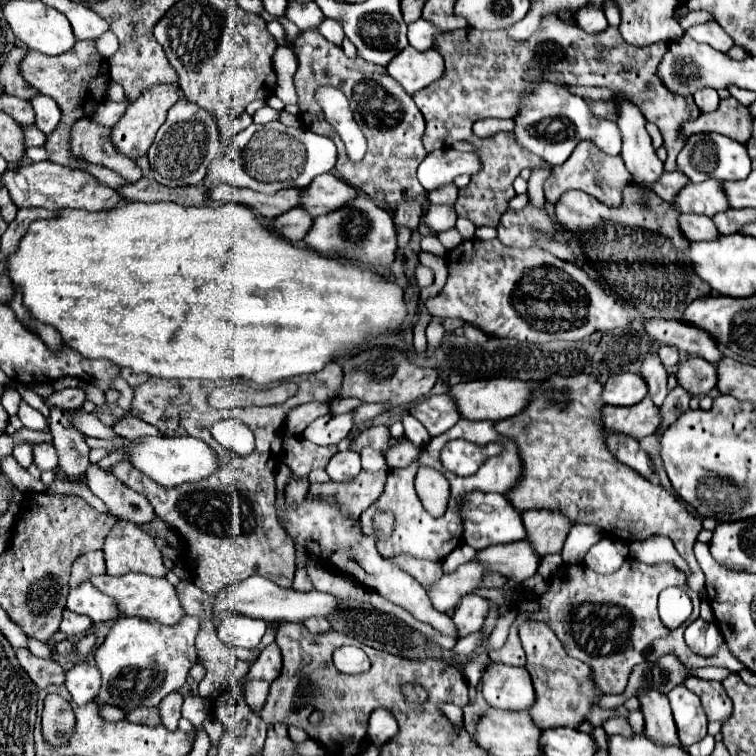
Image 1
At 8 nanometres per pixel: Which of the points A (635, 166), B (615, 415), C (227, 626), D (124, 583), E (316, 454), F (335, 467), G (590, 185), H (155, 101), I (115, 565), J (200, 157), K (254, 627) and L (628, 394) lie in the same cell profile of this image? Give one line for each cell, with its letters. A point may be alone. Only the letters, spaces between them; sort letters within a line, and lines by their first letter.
A
B
C K
D
E
F
G
H
I
J
L

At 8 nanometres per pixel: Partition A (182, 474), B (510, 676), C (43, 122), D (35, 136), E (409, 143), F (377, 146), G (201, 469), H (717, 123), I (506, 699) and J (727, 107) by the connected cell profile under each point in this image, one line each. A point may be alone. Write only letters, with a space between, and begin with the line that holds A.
A G
B I
C
D
E F
H J

